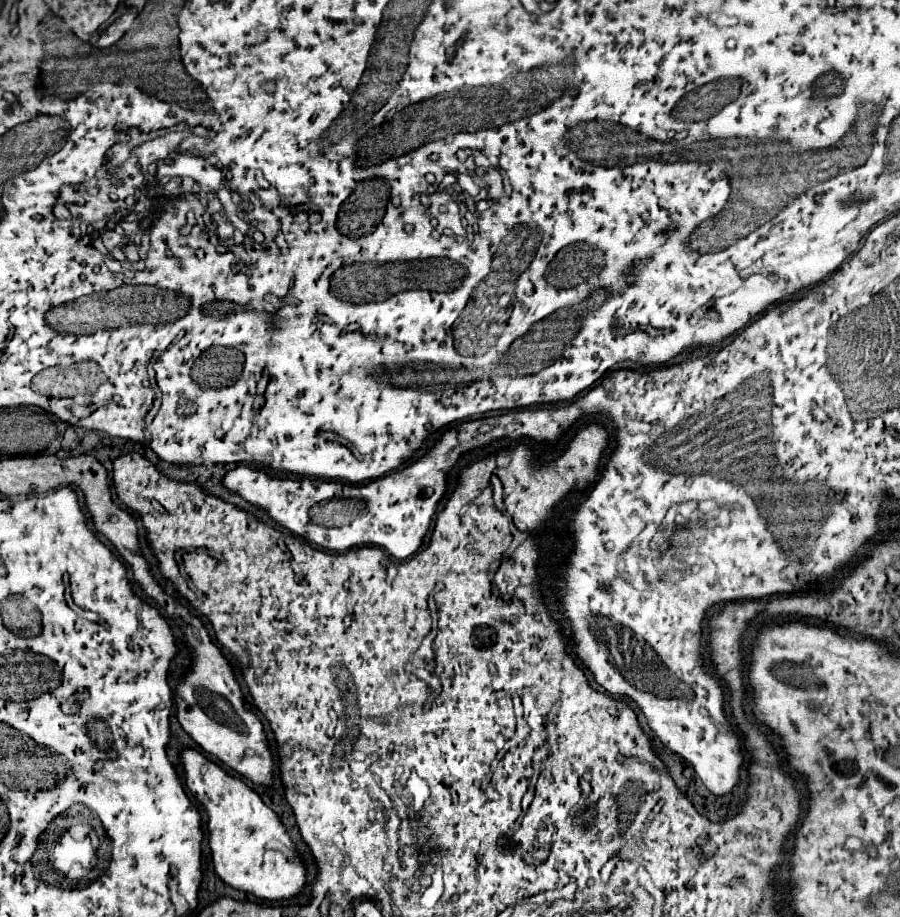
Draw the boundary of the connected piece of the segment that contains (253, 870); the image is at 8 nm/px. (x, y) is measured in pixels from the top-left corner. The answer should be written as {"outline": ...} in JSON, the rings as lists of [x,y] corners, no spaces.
{"outline":[[[184,749],[180,759],[186,771],[188,789],[208,813],[208,841],[218,877],[226,885],[264,901],[282,901],[302,895],[306,885],[306,867],[278,815],[268,809],[258,793],[244,781],[230,777],[202,753]]]}

